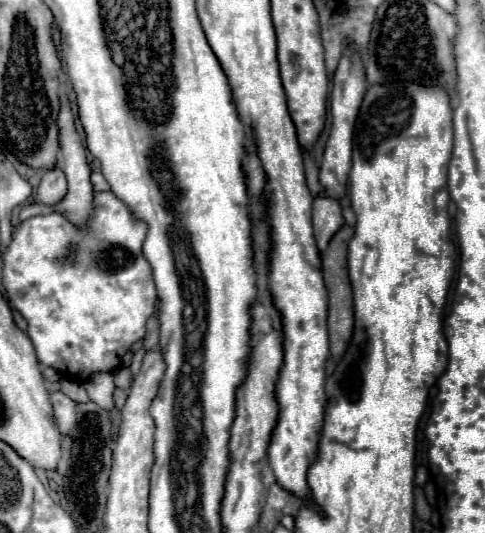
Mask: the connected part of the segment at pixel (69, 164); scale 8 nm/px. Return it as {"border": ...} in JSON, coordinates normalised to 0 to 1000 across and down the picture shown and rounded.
{"border":[[[128,189],[128,205],[120,216],[120,238],[124,238],[124,295],[120,295],[120,302],[124,302],[124,317],[136,328],[136,340],[140,340],[140,362],[120,385],[111,385],[103,392],[136,400],[136,407],[144,407],[144,415],[153,415],[153,422],[173,422],[177,407],[186,407],[186,385],[194,373],[194,358],[190,358],[190,343],[186,343],[186,313],[177,302],[177,283],[165,265],[165,253],[153,242],[153,216],[136,189]]]}

